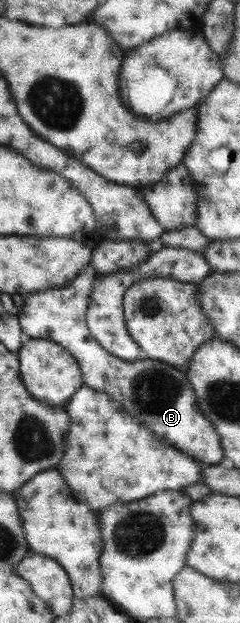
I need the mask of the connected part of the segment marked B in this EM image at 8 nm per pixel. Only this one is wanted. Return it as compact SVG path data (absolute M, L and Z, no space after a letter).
M88 264L67 286L21 297L16 317L25 338L49 339L60 344L78 362L82 382L87 387L108 394L123 412L150 428L169 446L201 459L206 465L221 463L224 452L219 433L197 406L193 387L184 369L145 357L133 362L123 360L107 352L91 336L86 312L95 278L96 272Z

